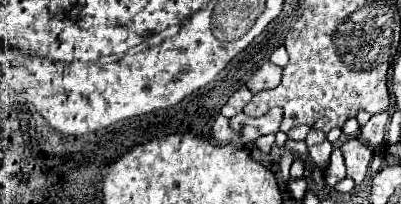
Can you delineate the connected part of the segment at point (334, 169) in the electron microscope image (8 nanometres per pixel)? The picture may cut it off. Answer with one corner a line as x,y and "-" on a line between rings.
334,149
332,159
330,159
330,167
326,169
326,183
328,183
328,187
334,187
342,177
346,177
342,151
340,151
340,149

